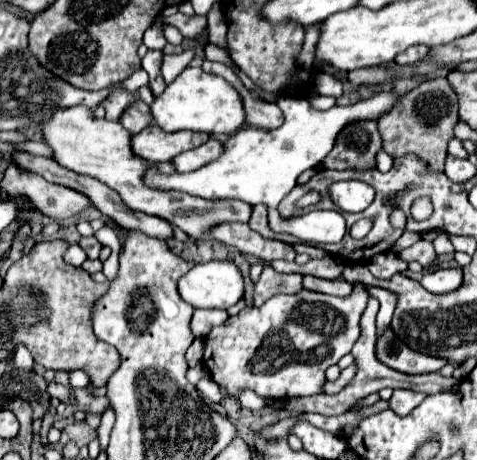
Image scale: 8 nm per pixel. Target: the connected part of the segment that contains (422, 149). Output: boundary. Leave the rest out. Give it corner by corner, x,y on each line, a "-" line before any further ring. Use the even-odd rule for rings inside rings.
434,79
408,91
398,105
380,119
378,129
382,137
382,147
388,155
398,157
406,153
416,153
434,171
444,169
444,157
448,141
454,137
454,125
458,121
458,97
448,79

